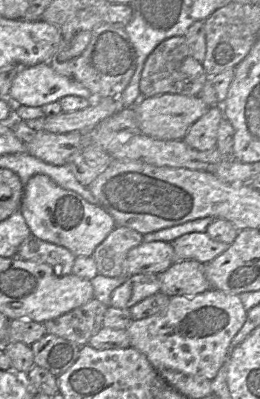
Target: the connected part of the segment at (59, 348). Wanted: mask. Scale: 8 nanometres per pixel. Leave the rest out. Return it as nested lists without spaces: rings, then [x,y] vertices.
[[[45,334],[30,346],[35,365],[47,369],[56,377],[76,362],[81,347],[54,334]]]

